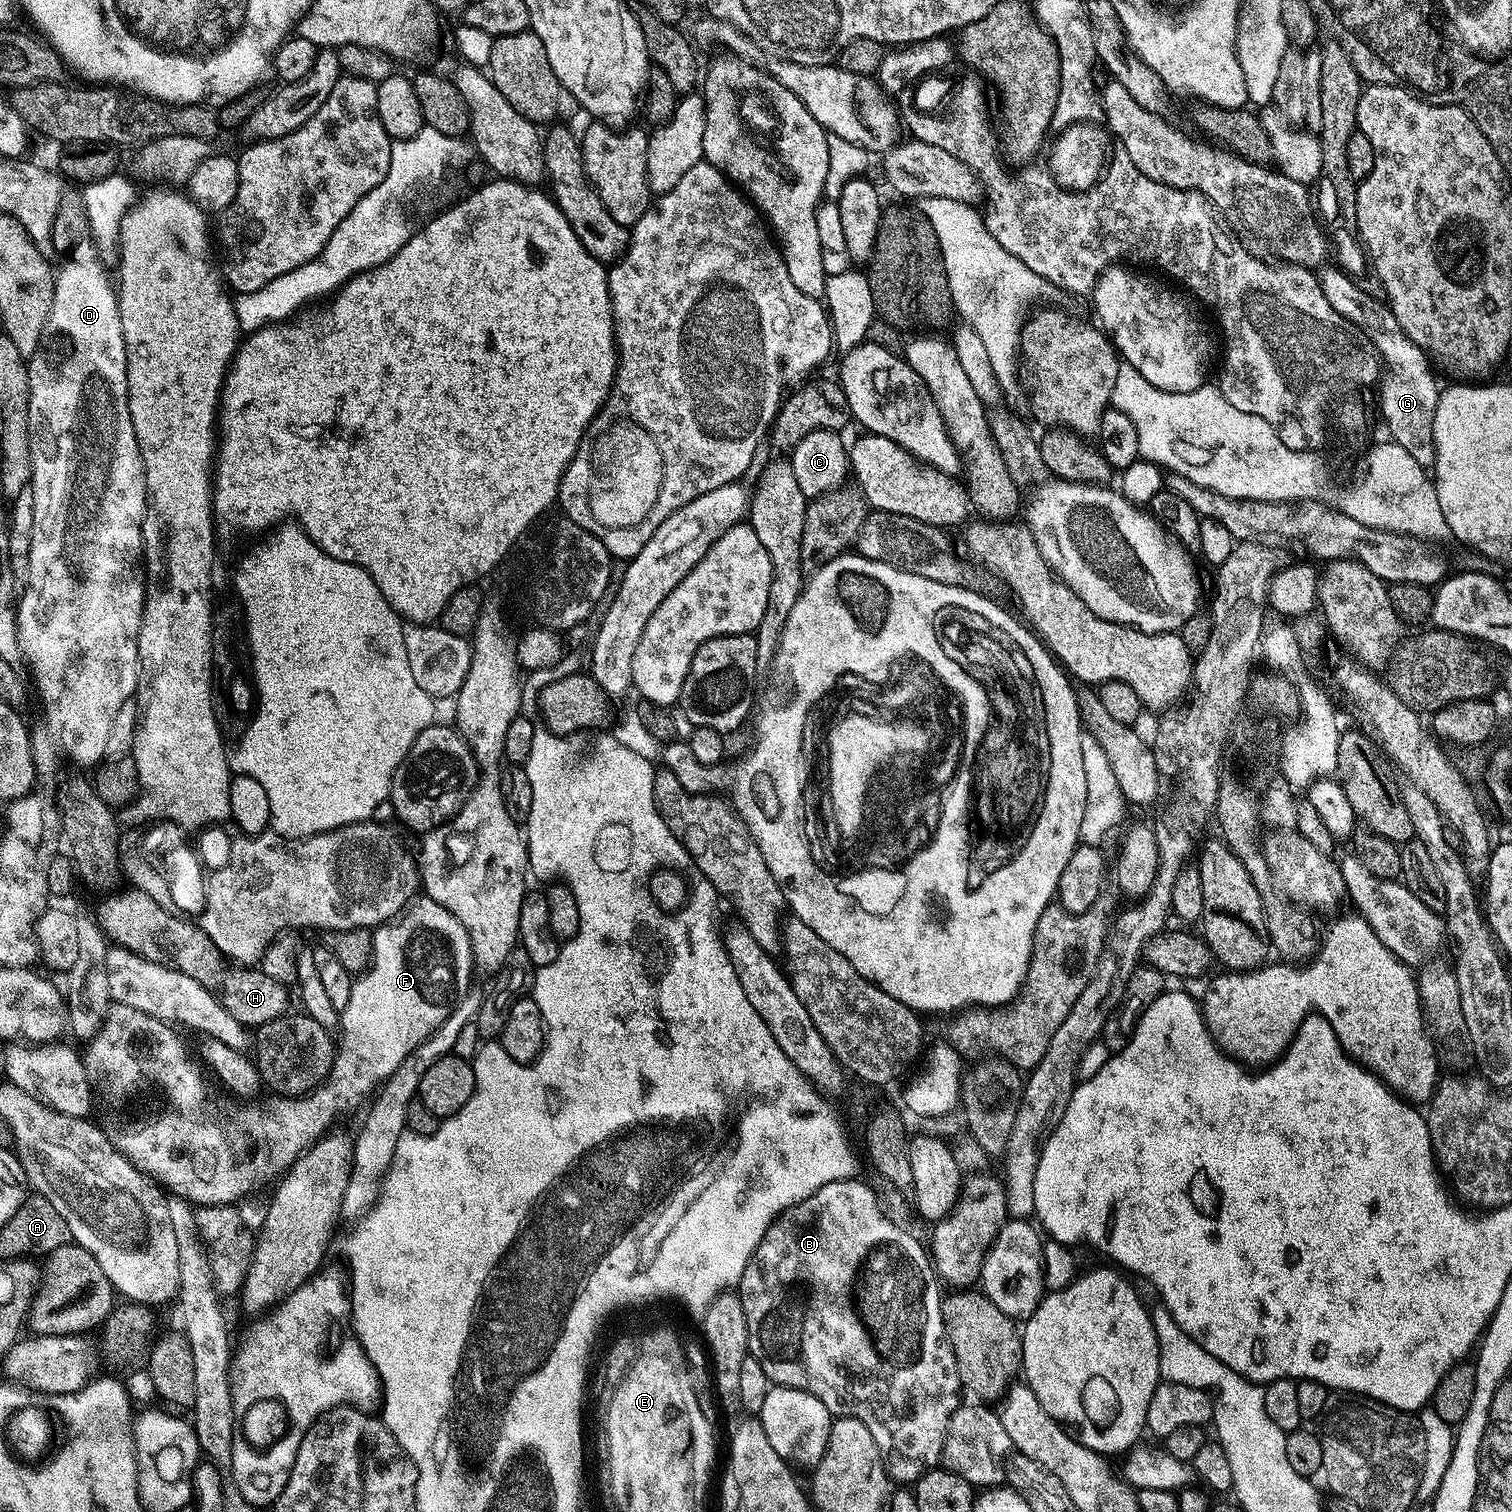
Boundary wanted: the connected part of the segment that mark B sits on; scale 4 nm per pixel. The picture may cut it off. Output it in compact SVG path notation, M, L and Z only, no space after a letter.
M860 1178L851 1180L835 1180L822 1186L810 1198L798 1202L792 1208L787 1208L773 1220L766 1230L762 1242L754 1250L746 1270L738 1285L738 1295L742 1302L742 1310L746 1314L746 1330L748 1331L748 1350L751 1356L762 1362L762 1370L766 1370L773 1385L785 1388L797 1388L803 1392L814 1394L828 1407L833 1417L849 1416L858 1418L874 1434L874 1442L878 1442L880 1457L884 1459L884 1467L888 1470L889 1481L900 1486L912 1486L928 1471L941 1463L944 1452L944 1440L948 1436L951 1416L954 1414L958 1399L956 1391L961 1391L960 1375L954 1358L954 1350L948 1341L948 1335L942 1322L941 1281L930 1259L929 1253L903 1228L895 1224L884 1213L876 1192L868 1184L863 1184Z

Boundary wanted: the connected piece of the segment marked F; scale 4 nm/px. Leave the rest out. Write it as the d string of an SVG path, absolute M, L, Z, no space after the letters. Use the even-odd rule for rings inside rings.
M427 898L417 899L407 911L397 916L395 920L379 925L372 932L372 962L367 971L353 979L352 989L350 990L350 1002L346 1002L346 1006L339 1013L338 1029L340 1028L340 1040L338 1036L336 1058L332 1062L332 1070L327 1081L307 1096L299 1098L272 1098L269 1104L264 1104L261 1108L244 1108L241 1110L240 1116L228 1116L225 1120L216 1120L215 1114L212 1113L212 1108L208 1105L208 1088L204 1085L204 1080L200 1077L199 1070L192 1065L192 1060L188 1057L188 1052L184 1049L184 1044L180 1041L179 1034L175 1032L177 1029L171 1023L154 1018L150 1014L142 1014L142 1010L134 1010L134 1006L116 1004L108 1009L106 1019L106 1032L108 1030L108 1068L94 1068L94 1066L88 1068L88 1085L92 1088L94 1104L98 1112L100 1108L98 1123L103 1128L104 1133L108 1135L108 1141L131 1162L132 1167L143 1172L144 1175L152 1177L157 1185L163 1186L173 1197L183 1197L196 1206L206 1204L235 1205L237 1202L240 1202L236 1200L242 1199L255 1184L260 1184L267 1178L268 1160L274 1167L280 1168L279 1170L287 1169L296 1161L296 1157L301 1152L307 1152L321 1136L325 1135L333 1127L331 1124L336 1112L344 1112L347 1108L356 1108L365 1099L364 1104L380 1088L381 1084L394 1074L394 1070L398 1069L402 1060L423 1040L427 1039L436 1028L442 1026L444 1020L455 1010L457 1001L469 990L470 985L473 983L471 982L472 976L474 977L472 947L462 922L458 922L458 918L454 918L454 914L450 910L446 910L444 905Z

